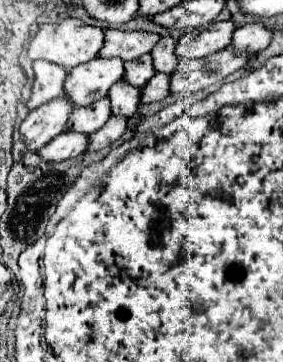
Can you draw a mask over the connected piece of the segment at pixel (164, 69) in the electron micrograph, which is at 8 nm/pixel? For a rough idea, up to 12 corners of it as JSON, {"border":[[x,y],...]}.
{"border":[[163,37],[151,49],[157,73],[171,75],[177,39]]}

